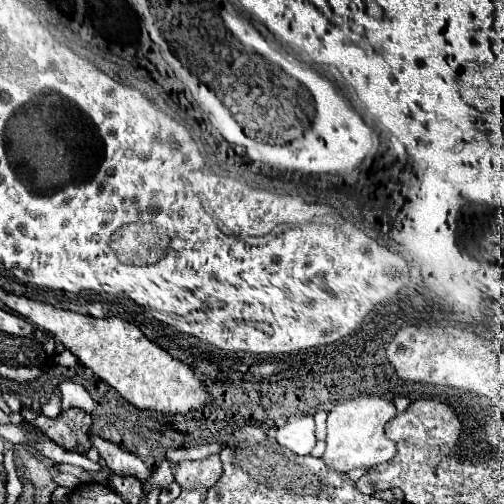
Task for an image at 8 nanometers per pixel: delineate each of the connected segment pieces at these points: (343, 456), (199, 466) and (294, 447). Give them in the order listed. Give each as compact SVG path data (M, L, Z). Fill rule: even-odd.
M363 395L345 401L345 409L339 409L339 405L341 403L337 403L337 409L333 407L327 417L327 451L323 457L327 467L349 473L353 467L371 467L395 456L395 443L385 437L385 423L397 415L393 401L379 395Z
M219 455L207 457L203 461L181 461L181 463L173 463L171 467L173 467L175 481L183 489L189 489L195 483L201 483L203 487L211 487L217 483L223 471Z
M311 415L307 417L301 417L301 419L295 419L295 421L289 421L287 425L279 427L275 431L275 439L291 449L293 453L299 453L299 455L311 455L311 449L315 447L317 439L315 439L315 421Z

